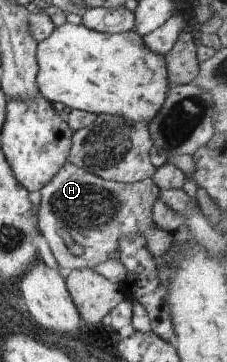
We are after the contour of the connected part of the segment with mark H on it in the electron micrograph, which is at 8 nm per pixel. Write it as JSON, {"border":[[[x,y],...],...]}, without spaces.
{"border":[[[66,161],[60,172],[42,188],[38,212],[40,233],[48,242],[62,274],[65,276],[70,271],[94,267],[108,260],[119,261],[118,244],[124,238],[132,236],[144,236],[148,242],[148,250],[154,256],[164,255],[171,248],[172,234],[160,230],[152,221],[152,206],[158,192],[159,189],[153,179],[144,179],[135,183],[106,180]]]}

